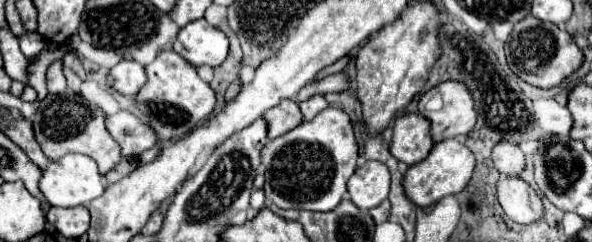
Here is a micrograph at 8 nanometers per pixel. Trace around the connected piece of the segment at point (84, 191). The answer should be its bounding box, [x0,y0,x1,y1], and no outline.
[39,153,103,207]

